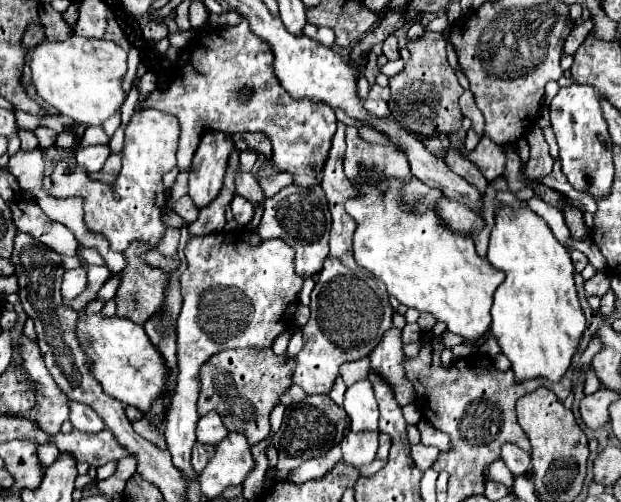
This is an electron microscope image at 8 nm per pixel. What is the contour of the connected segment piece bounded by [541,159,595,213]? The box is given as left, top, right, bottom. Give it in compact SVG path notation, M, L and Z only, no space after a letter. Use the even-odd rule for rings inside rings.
M559 159L555 161L553 171L551 171L545 179L541 179L541 183L543 183L543 185L547 185L547 187L551 187L551 189L561 191L561 193L563 193L563 195L567 195L571 201L579 201L579 203L583 203L585 211L589 209L589 213L595 213L595 203L589 203L589 205L587 205L587 201L593 201L593 197L591 197L591 195L585 195L585 191L575 189L575 187L567 181L565 173L561 171L561 161L559 161Z

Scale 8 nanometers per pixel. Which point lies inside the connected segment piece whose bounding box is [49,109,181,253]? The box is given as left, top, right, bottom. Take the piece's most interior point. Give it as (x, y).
(131, 208)

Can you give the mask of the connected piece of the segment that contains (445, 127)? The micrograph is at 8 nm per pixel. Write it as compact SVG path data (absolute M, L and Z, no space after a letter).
M427 32L421 39L407 39L407 49L411 53L411 59L407 61L405 69L401 73L397 73L395 77L389 79L389 87L391 87L391 99L389 99L389 109L391 113L411 131L423 133L423 135L431 135L435 131L439 133L451 133L457 131L461 127L461 109L459 109L459 97L463 93L463 87L459 85L453 67L447 61L447 41L441 33Z

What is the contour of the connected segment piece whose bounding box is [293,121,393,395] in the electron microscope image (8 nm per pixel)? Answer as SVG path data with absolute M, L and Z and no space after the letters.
M337 121L329 159L323 169L321 187L327 195L333 219L329 235L329 255L311 293L311 319L303 327L303 349L297 355L297 369L293 373L293 383L299 385L307 395L327 395L329 387L333 387L339 375L339 367L345 361L367 357L383 339L385 331L393 329L393 307L389 303L385 283L381 283L375 275L369 275L369 271L365 271L363 267L357 267L353 259L353 233L357 229L357 221L345 213L343 205L349 197L357 195L357 189L347 179L341 167L341 159L345 157L345 129L347 125Z

